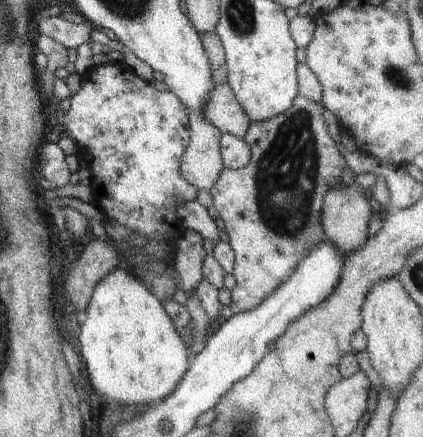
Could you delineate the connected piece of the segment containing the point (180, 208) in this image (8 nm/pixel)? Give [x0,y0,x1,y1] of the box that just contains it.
[175,200,220,244]

